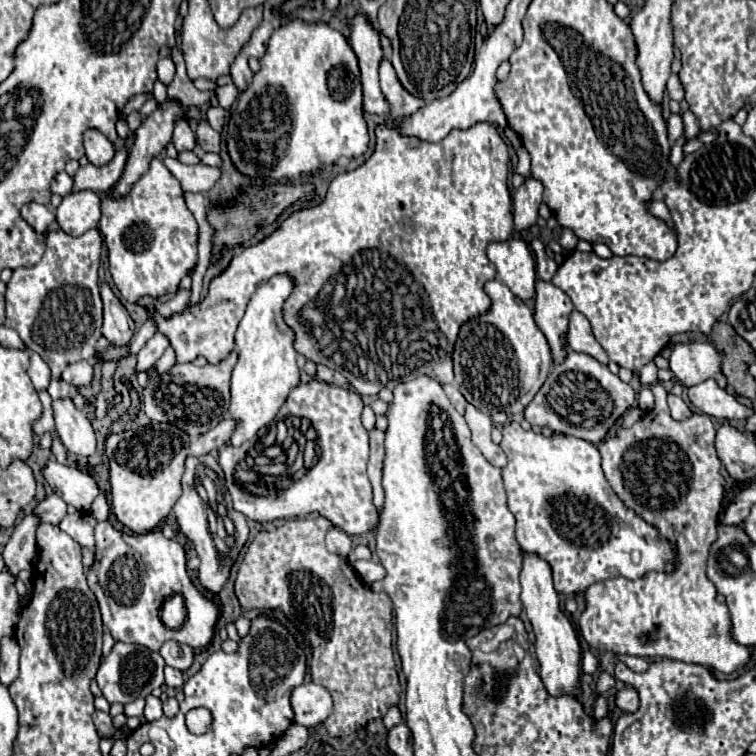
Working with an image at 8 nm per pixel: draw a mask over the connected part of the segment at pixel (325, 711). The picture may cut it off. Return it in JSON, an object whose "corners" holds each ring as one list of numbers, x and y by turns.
{"corners":[[301,684,291,692,291,708,295,712,295,722,305,728,315,728,325,722,331,714,333,702,331,694,319,684]]}

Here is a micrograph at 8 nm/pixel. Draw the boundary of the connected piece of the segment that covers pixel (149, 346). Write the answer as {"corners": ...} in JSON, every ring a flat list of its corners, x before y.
{"corners":[[155,332,153,338,145,342,145,346,137,354,137,370,149,370,169,346,169,338,163,332]]}

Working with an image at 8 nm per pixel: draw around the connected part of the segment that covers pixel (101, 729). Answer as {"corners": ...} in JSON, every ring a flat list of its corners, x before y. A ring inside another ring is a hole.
{"corners":[[95,710,95,712,93,712,93,724,95,724,95,728,97,728,97,734,99,734,101,738,105,738,105,736,111,736,111,734,115,732,115,726,113,726,113,722,111,722,111,716,109,716,107,712]]}

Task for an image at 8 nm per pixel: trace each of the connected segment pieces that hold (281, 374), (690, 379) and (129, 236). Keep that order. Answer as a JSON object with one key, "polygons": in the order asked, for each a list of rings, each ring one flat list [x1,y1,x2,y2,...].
{"polygons":[[[275,274,265,284,261,284,251,296,247,312,235,332,235,348,239,350,239,360,231,376,229,414,239,420,239,428,235,428,231,436,233,446,241,446,243,442,251,440,257,430,267,426,287,400,289,392,299,384,297,350,293,348,295,332,283,320,283,304,293,288,295,282,291,274]],[[709,342,673,344,673,354,669,358,669,364,673,374,681,380,681,384,689,388,721,372,721,354]],[[153,158,149,172,143,174,123,198,105,198,101,202,99,232,103,234,109,250,109,272,111,278,127,302,137,302,143,296,163,296,177,292,181,278,197,264,197,222,187,210,183,190,177,178,165,168,161,158]]]}

